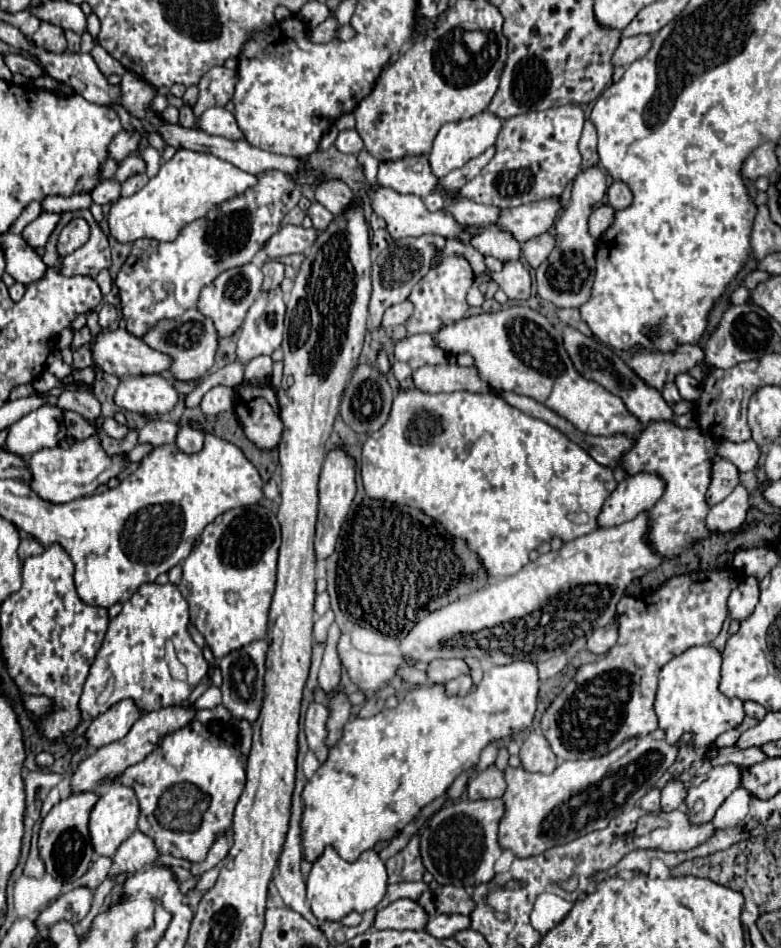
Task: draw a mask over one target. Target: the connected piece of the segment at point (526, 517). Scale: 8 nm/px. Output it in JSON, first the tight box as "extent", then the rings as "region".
{"extent":[361,387,617,579],"region":[[[415,387],[397,393],[387,423],[363,443],[361,477],[371,499],[419,509],[439,521],[449,535],[467,541],[489,579],[515,575],[529,563],[529,551],[551,537],[567,543],[595,531],[601,505],[617,487],[609,467],[595,463],[559,429],[525,415],[497,395],[425,393]]]}

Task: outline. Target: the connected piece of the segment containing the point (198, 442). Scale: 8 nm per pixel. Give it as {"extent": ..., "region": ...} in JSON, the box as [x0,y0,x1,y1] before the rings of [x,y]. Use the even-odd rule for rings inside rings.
{"extent":[175,425,203,453],"region":[[[183,425],[177,431],[177,441],[175,443],[185,453],[197,453],[197,451],[203,449],[203,433],[191,429],[189,425]]]}

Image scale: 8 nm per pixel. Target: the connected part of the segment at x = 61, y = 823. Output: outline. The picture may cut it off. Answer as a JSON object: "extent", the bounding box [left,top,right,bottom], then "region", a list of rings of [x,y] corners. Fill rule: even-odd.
{"extent":[39,793,99,881],"region":[[[95,793],[69,795],[67,799],[59,801],[49,811],[49,815],[43,819],[41,833],[39,833],[39,853],[41,853],[41,859],[45,863],[47,873],[53,879],[71,881],[79,873],[85,875],[89,871],[89,865],[93,859],[93,845],[91,845],[87,823],[89,823],[89,813],[91,813],[93,805],[97,803],[97,799],[99,797]]]}

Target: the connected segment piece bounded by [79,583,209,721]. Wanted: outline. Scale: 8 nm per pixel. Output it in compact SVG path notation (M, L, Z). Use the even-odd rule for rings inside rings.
M147 583L147 585L139 587L139 591L127 603L123 603L123 611L115 619L111 619L107 635L103 639L103 645L101 645L101 649L99 649L91 669L89 669L89 677L85 681L83 695L79 699L79 709L81 709L83 719L91 721L97 715L105 713L111 705L119 703L121 699L131 697L145 713L147 711L157 711L157 709L163 709L163 707L177 705L177 703L185 701L191 695L191 691L199 685L199 681L207 675L207 671L209 671L209 665L203 659L203 651L191 639L191 633L189 633L189 605L183 599L183 595L179 593L179 589L173 583L167 583L167 585ZM169 641L175 647L177 659L187 667L187 679L185 681L175 681L169 673L169 665L165 661L165 645Z

